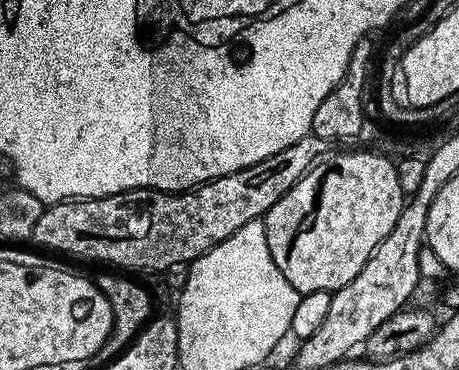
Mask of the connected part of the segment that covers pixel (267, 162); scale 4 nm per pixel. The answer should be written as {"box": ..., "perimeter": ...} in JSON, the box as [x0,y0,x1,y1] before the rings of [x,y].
{"box":[33,134,330,271],"perimeter":[[[309,134],[282,153],[266,157],[254,165],[229,175],[201,183],[187,191],[123,191],[101,199],[69,199],[45,206],[38,225],[34,225],[33,244],[64,255],[97,259],[116,269],[133,267],[136,271],[164,271],[179,263],[191,264],[226,237],[245,230],[277,203],[315,163],[329,154],[330,145],[322,137]]]}

